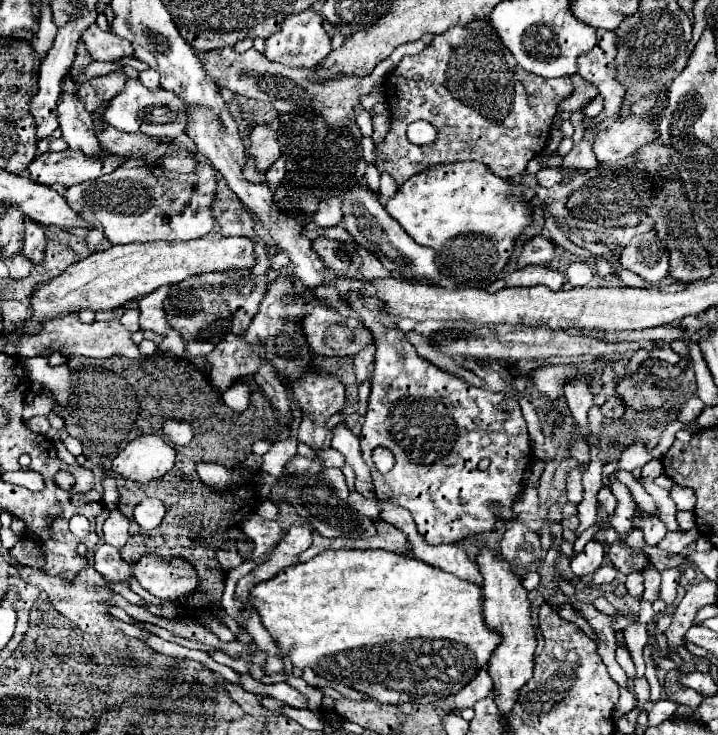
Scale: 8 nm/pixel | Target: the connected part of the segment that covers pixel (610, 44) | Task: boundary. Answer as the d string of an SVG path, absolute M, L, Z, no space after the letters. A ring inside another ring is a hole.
M596 29L597 41L594 48L578 58L578 74L596 84L600 96L604 98L604 110L594 118L590 126L596 126L604 118L616 114L622 106L624 88L614 80L612 60L616 57L616 33L605 29Z

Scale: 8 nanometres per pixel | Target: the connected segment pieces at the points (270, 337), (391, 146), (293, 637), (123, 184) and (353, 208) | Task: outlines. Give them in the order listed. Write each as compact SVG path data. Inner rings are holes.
M282 272L276 280L272 280L248 328L242 334L232 334L230 338L222 338L214 346L214 350L204 354L202 358L210 366L210 380L214 382L214 388L222 392L226 392L236 378L254 376L264 362L272 364L278 376L284 376L292 386L294 400L302 410L298 440L306 442L312 448L328 448L332 440L332 432L326 426L326 422L330 416L338 414L344 408L344 398L346 398L344 384L336 376L316 374L310 368L312 352L310 346L306 346L306 338L302 334L302 318L306 312L306 302L298 302L298 298L290 294L290 286L294 286L294 282L298 280L294 276L288 276L288 272Z
M476 18L468 26L452 26L448 32L434 36L430 46L422 52L404 56L386 76L382 88L392 112L392 122L388 136L376 150L376 168L380 172L388 172L400 186L418 172L426 172L438 164L464 160L478 160L500 178L522 174L528 160L546 148L556 108L560 100L572 92L572 82L570 78L542 78L522 70L514 56L500 44L486 18ZM416 120L428 120L434 124L438 136L432 144L416 146L408 142L406 128Z
M326 550L318 554L316 558L304 562L304 564L294 564L286 570L282 570L276 578L268 582L260 582L254 586L250 592L250 598L254 602L254 608L258 610L264 628L270 632L270 636L276 640L280 650L290 656L292 664L298 668L312 668L316 674L324 676L326 680L336 680L340 684L346 684L354 690L360 690L368 694L370 698L384 702L384 704L404 704L404 702L420 702L420 704L434 704L440 698L448 698L458 694L476 674L488 664L488 658L492 656L494 648L500 644L500 634L496 630L490 630L484 622L482 616L482 606L484 606L484 594L480 584L470 582L470 580L458 580L458 576L444 572L442 568L430 566L422 560L410 558L410 556L400 556L392 554L386 550Z
M206 158L200 160L196 174L168 172L160 166L126 160L112 174L66 188L64 198L78 214L90 208L112 244L144 244L156 240L182 242L208 234L214 228L214 218L210 214L214 194L216 174Z
M354 186L344 196L344 226L354 236L354 240L372 252L386 270L394 272L398 278L406 282L430 282L438 284L440 270L434 262L434 250L416 244L398 222L386 212L386 208L378 202L378 198L366 186Z

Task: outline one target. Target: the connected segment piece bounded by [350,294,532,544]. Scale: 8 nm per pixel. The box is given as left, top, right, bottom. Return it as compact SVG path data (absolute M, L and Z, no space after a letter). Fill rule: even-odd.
M354 294L354 298L350 298L350 316L366 324L376 338L376 360L370 378L372 394L368 398L368 412L360 432L360 446L364 462L372 472L378 498L392 498L398 506L408 508L418 532L430 544L456 544L470 534L492 530L496 522L500 522L500 518L490 510L492 502L500 504L500 512L504 520L508 520L512 516L512 502L524 488L522 472L532 458L526 420L520 414L516 398L504 392L474 388L466 380L420 358L406 334L394 324L394 314L382 314L382 310L378 310L376 298L358 298L358 294ZM376 446L384 446L394 452L396 464L386 474L378 472L372 462Z

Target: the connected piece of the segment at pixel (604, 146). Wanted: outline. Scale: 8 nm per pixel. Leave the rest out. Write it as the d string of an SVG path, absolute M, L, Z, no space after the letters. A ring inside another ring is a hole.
M656 94L640 98L632 106L636 116L618 118L610 128L598 132L598 136L594 138L594 154L600 164L614 164L658 136L654 122L642 120L642 116L648 110L652 110L654 102L656 102Z

